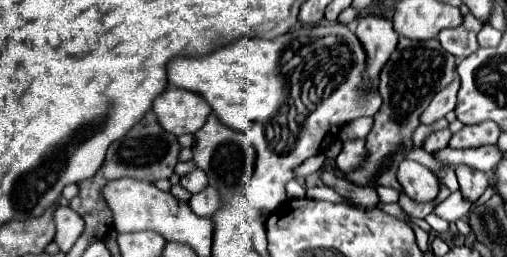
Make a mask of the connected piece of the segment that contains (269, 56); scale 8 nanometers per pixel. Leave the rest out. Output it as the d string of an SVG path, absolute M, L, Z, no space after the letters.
M317 24L317 26L303 26L299 30L291 30L283 36L277 36L273 40L263 40L263 38L241 38L241 40L235 40L233 44L227 44L225 48L217 48L205 56L177 56L173 58L169 64L167 64L167 78L169 78L169 86L171 88L183 88L183 90L191 90L199 96L203 96L207 100L207 104L211 106L213 114L229 128L233 130L241 130L249 136L249 140L253 142L255 150L257 150L257 162L255 162L255 174L253 174L253 180L251 180L251 188L253 192L257 194L261 206L267 210L267 212L273 212L279 204L283 204L287 200L285 196L285 184L289 180L293 180L293 168L299 166L305 158L309 156L315 156L319 154L325 146L333 144L337 138L339 138L339 130L343 124L351 122L353 118L359 118L359 116L375 116L383 104L381 96L377 90L371 90L365 98L359 98L357 96L357 86L361 84L361 72L365 68L365 52L359 44L359 40L355 38L353 30L345 24Z

